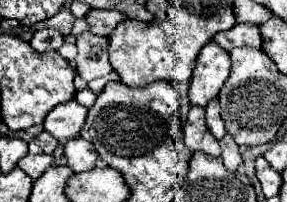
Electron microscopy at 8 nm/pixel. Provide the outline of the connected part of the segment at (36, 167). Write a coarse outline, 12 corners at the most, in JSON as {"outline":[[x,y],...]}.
{"outline":[[27,154],[17,164],[33,180],[53,166],[53,156]]}

